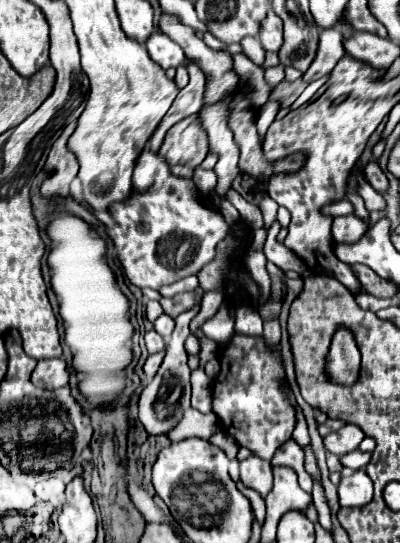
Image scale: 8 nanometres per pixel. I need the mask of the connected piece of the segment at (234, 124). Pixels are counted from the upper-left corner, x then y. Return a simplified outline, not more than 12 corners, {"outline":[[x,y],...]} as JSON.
{"outline":[[242,94],[232,100],[230,128],[240,146],[240,170],[266,180],[296,172],[304,156],[268,164],[260,150],[256,114]]}

